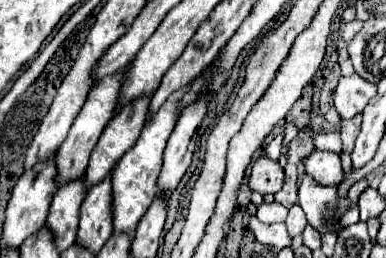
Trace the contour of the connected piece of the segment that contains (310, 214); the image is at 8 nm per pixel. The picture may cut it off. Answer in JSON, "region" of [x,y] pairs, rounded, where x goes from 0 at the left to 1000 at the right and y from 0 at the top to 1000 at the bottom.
{"region":[[[801,674],[780,682],[775,705],[775,791],[790,814],[790,837],[811,884],[821,884],[832,907],[852,891],[883,891],[873,876],[873,806],[883,822],[904,798],[904,775],[889,767],[883,783],[873,775],[873,736],[826,721],[816,698],[801,690]]]}

